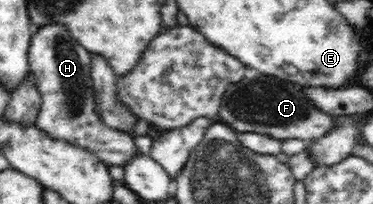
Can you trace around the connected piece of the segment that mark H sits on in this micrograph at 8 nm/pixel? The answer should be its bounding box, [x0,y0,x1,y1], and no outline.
[28,21,141,166]

